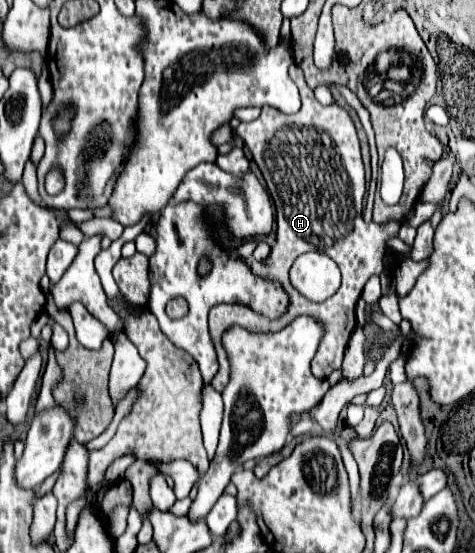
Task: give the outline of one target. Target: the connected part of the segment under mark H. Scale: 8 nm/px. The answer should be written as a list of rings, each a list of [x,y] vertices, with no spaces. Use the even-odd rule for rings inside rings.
[[[292,64],[288,72],[300,90],[302,108],[296,114],[282,114],[276,108],[262,106],[260,108],[262,112],[254,122],[240,124],[234,130],[234,136],[240,136],[250,148],[254,162],[264,174],[268,192],[276,206],[276,224],[278,224],[276,246],[272,248],[270,256],[264,262],[260,262],[260,266],[250,266],[250,270],[256,276],[276,280],[284,288],[284,292],[288,294],[288,310],[284,316],[276,320],[264,318],[252,312],[252,308],[248,306],[214,306],[210,310],[208,324],[212,332],[212,344],[220,364],[210,386],[218,392],[224,390],[230,378],[230,366],[228,366],[226,352],[220,344],[220,336],[228,326],[234,326],[234,324],[240,324],[244,328],[248,326],[250,330],[256,330],[258,326],[266,330],[280,330],[280,326],[284,324],[282,322],[284,318],[292,320],[300,314],[314,316],[324,326],[324,338],[312,360],[312,372],[316,378],[328,378],[332,370],[340,368],[348,338],[356,328],[354,308],[362,294],[362,288],[370,276],[380,274],[384,270],[382,260],[386,254],[386,242],[390,236],[394,236],[399,231],[401,226],[394,220],[385,225],[366,223],[362,220],[362,198],[367,191],[367,180],[356,128],[344,108],[340,108],[338,104],[322,106],[314,98],[314,92],[308,88],[300,66]],[[310,250],[328,254],[332,260],[336,260],[342,272],[342,284],[338,292],[320,304],[300,302],[300,294],[294,292],[289,279],[292,262],[300,254]]]

